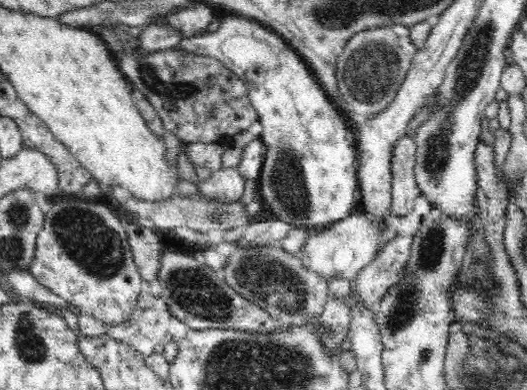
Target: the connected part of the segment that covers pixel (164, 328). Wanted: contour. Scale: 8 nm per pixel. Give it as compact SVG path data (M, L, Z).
M158 297L153 307L142 309L137 306L128 320L122 321L113 327L106 326L106 334L118 342L131 346L136 352L139 352L146 358L154 353L154 348L163 342L166 334L171 334L170 329L176 328L176 326L173 327L173 323L170 326L170 322L172 322L170 321L171 317L172 314L169 311L168 305L166 305L166 301Z

